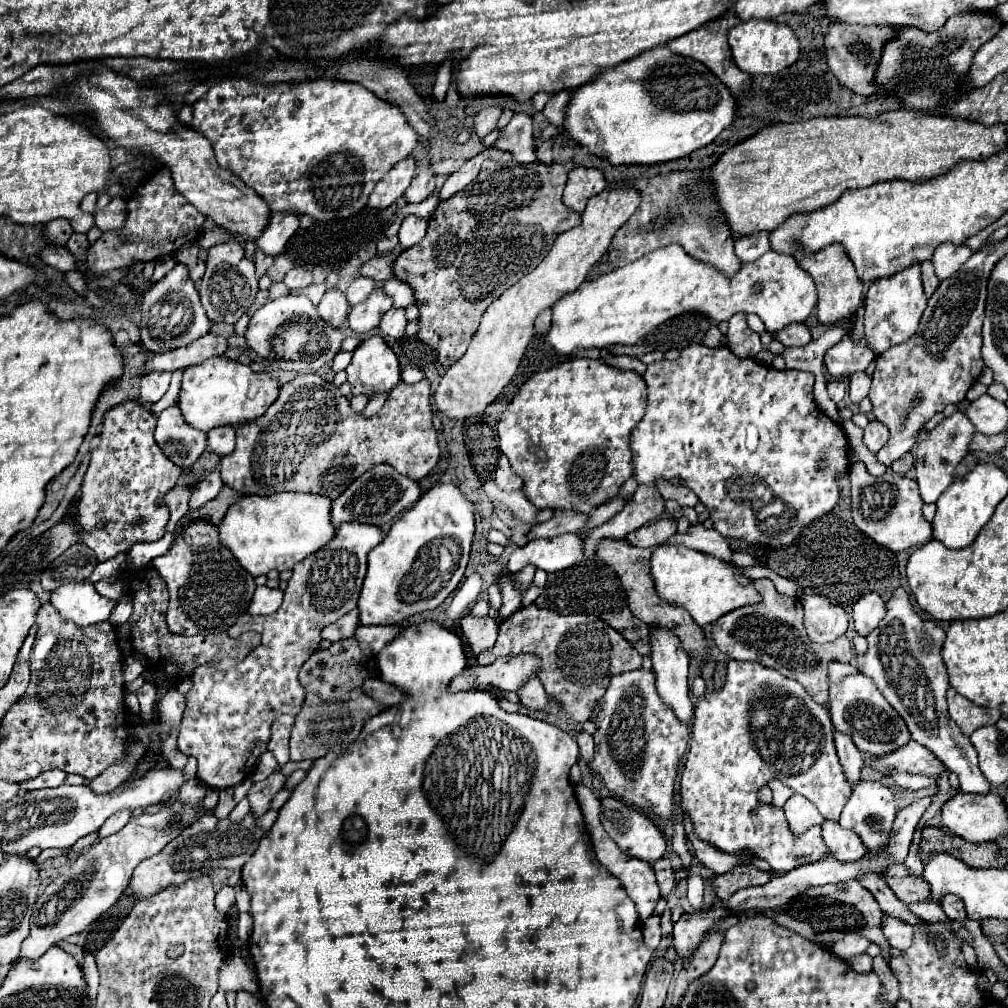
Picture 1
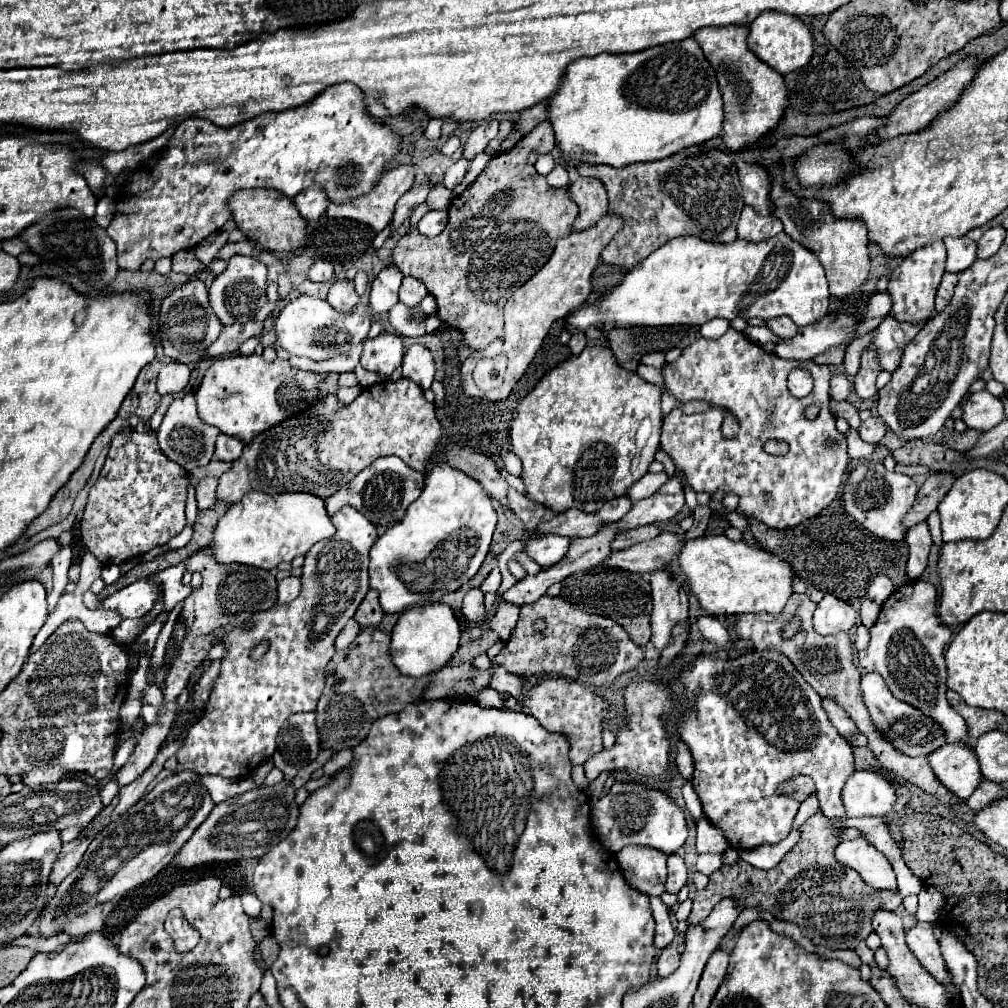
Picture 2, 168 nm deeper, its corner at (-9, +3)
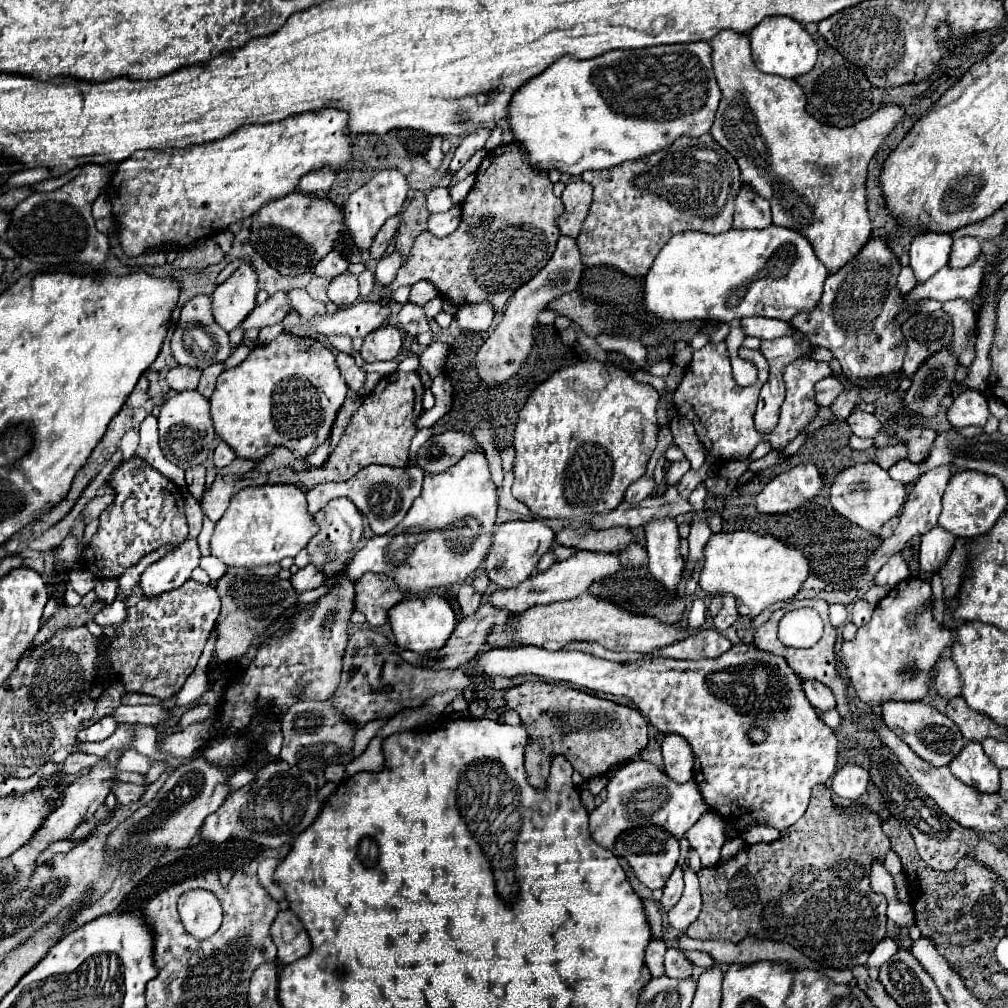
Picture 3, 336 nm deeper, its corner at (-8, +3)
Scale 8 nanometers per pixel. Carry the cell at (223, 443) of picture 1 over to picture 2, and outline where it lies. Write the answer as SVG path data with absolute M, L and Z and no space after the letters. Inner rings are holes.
M220 434L218 442L216 442L216 456L218 456L218 460L234 462L234 460L240 458L242 448L244 448L244 442L240 438L234 438L234 436L228 436L228 434Z

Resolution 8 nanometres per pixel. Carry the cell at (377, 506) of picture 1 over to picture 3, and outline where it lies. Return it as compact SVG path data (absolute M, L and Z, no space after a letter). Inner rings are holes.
M367 466L363 470L359 470L351 480L347 482L325 482L319 486L313 486L309 490L305 490L307 496L307 510L311 514L315 514L317 510L321 510L329 500L339 498L339 496L347 496L351 498L351 502L357 506L357 510L367 518L373 534L387 534L391 532L407 514L407 510L411 508L413 500L419 496L421 492L421 484L423 484L423 470L421 468L391 468L391 466Z

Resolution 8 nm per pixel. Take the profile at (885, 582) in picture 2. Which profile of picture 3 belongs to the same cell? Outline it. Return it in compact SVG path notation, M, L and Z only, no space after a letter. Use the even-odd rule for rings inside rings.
M901 552L893 554L885 564L883 568L877 572L875 576L875 584L887 584L887 586L897 586L899 582L907 580L909 578L909 568L907 568L907 562L905 558L901 556Z

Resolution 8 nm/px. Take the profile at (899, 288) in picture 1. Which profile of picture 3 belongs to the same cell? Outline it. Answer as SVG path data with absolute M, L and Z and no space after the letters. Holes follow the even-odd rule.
M921 232L911 242L911 262L919 284L929 280L937 270L941 270L949 262L949 252L953 246L953 236L947 232Z

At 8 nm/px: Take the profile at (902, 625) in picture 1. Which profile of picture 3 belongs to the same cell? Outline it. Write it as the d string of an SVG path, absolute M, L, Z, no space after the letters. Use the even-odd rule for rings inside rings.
M907 578L891 588L891 592L877 604L871 620L857 630L855 638L843 642L841 662L857 696L867 704L869 712L875 712L889 700L923 700L929 692L935 662L951 642L949 628L941 628L931 610L923 608L929 598L929 582ZM911 616L913 626L905 624Z

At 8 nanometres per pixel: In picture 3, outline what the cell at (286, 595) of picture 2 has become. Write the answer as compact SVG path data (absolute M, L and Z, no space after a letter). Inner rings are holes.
M309 564L305 568L301 568L297 574L291 576L291 584L297 592L307 592L307 590L315 590L325 582L325 574L315 566Z

